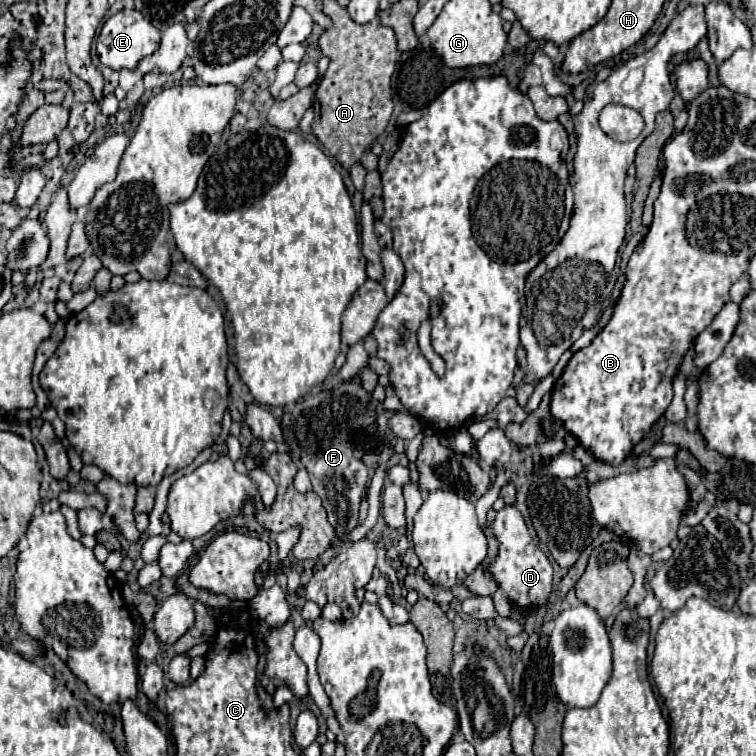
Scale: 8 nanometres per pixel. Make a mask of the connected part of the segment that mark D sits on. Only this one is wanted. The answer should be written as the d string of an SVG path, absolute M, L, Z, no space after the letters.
M504 507L498 511L498 515L492 523L492 529L500 541L500 551L498 551L496 561L490 565L490 573L494 575L498 585L504 589L504 593L512 605L526 607L526 609L542 605L554 589L552 565L548 561L546 553L532 541L528 527L524 523L524 517L520 515L518 509Z

